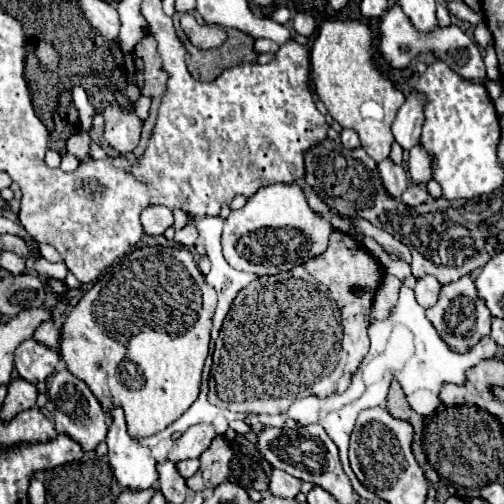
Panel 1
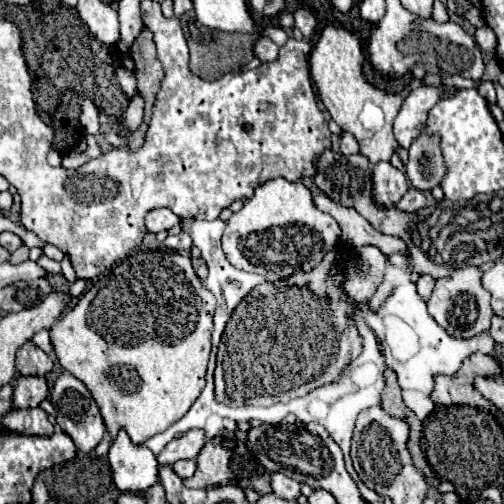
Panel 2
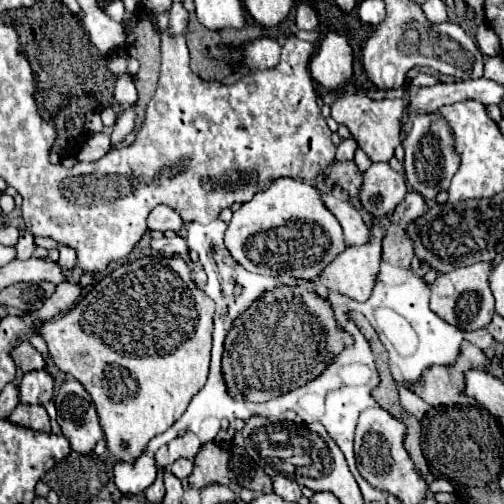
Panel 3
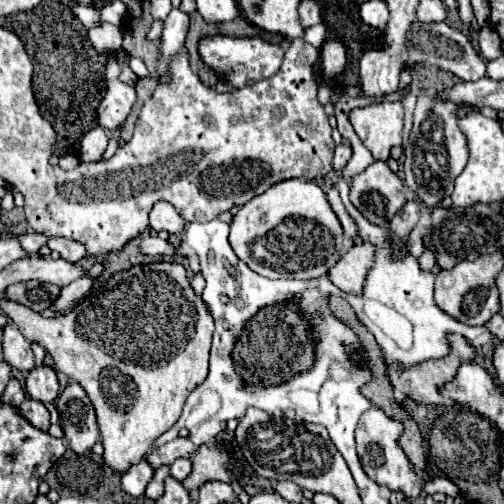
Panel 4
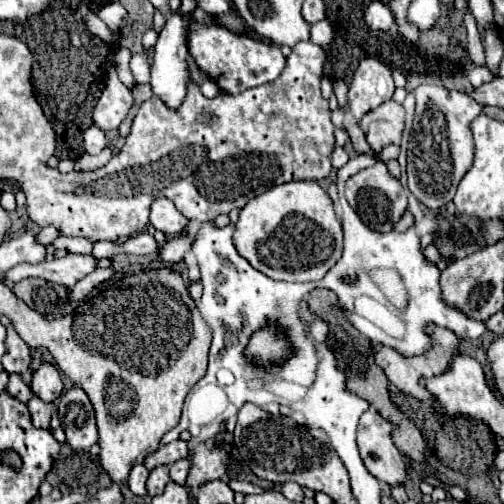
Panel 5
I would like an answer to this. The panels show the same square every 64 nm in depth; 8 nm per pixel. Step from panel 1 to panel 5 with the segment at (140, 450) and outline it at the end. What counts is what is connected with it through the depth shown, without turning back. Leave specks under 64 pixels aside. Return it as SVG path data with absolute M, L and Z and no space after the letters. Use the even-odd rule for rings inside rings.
M138 464L130 470L128 476L128 488L136 494L136 496L146 496L146 480L148 480L148 470L144 464Z

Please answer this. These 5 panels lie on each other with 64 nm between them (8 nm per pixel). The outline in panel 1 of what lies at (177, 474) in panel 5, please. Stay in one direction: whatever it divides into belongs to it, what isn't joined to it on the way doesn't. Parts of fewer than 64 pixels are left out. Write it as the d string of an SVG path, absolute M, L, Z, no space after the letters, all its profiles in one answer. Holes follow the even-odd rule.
M194 458L194 460L182 460L182 462L176 464L176 468L178 468L178 472L180 472L182 478L194 476L194 474L198 472L198 466L200 466L200 462L198 462L196 458Z

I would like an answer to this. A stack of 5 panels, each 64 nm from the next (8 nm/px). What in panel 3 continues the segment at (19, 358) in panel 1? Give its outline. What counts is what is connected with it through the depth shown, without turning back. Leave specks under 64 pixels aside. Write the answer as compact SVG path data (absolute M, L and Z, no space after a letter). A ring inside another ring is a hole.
M20 340L18 346L12 348L10 356L12 356L16 368L20 368L22 372L46 368L46 360L36 352L36 348L28 340Z

